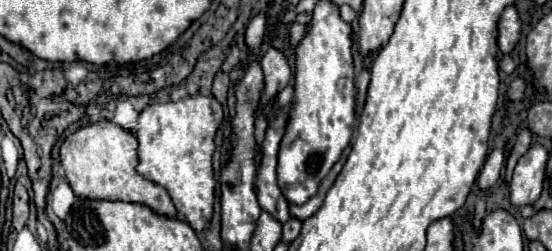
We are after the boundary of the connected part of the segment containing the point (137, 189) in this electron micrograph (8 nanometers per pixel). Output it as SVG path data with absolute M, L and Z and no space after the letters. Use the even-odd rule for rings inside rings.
M100 122L88 124L74 134L70 134L60 148L62 168L66 170L66 180L76 196L90 200L122 200L136 202L148 206L158 216L178 218L178 212L164 188L142 178L136 172L138 166L138 140L134 134L118 128L108 122L102 126Z

